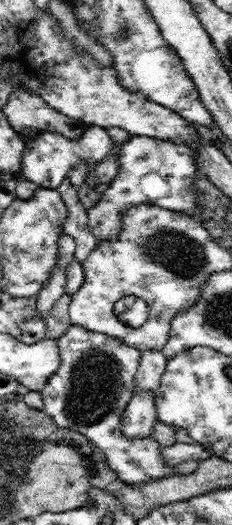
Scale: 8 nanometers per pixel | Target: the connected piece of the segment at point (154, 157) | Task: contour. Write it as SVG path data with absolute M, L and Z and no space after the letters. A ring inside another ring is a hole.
M131 135L119 148L121 168L116 178L102 193L99 202L88 210L89 228L97 242L118 237L122 225L122 212L133 205L153 203L169 210L191 215L197 203L191 184L197 176L196 151L190 144L177 144L149 136Z

